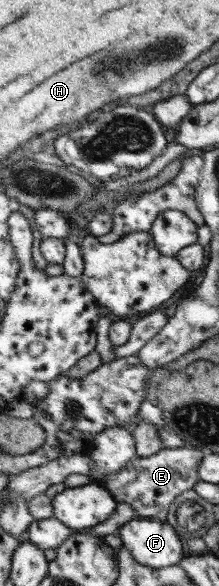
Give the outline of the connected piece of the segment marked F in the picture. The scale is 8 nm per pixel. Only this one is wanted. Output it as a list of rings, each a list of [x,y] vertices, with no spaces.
[[[136,518],[118,532],[122,545],[132,550],[144,566],[163,569],[178,565],[187,555],[187,545],[166,522]]]

